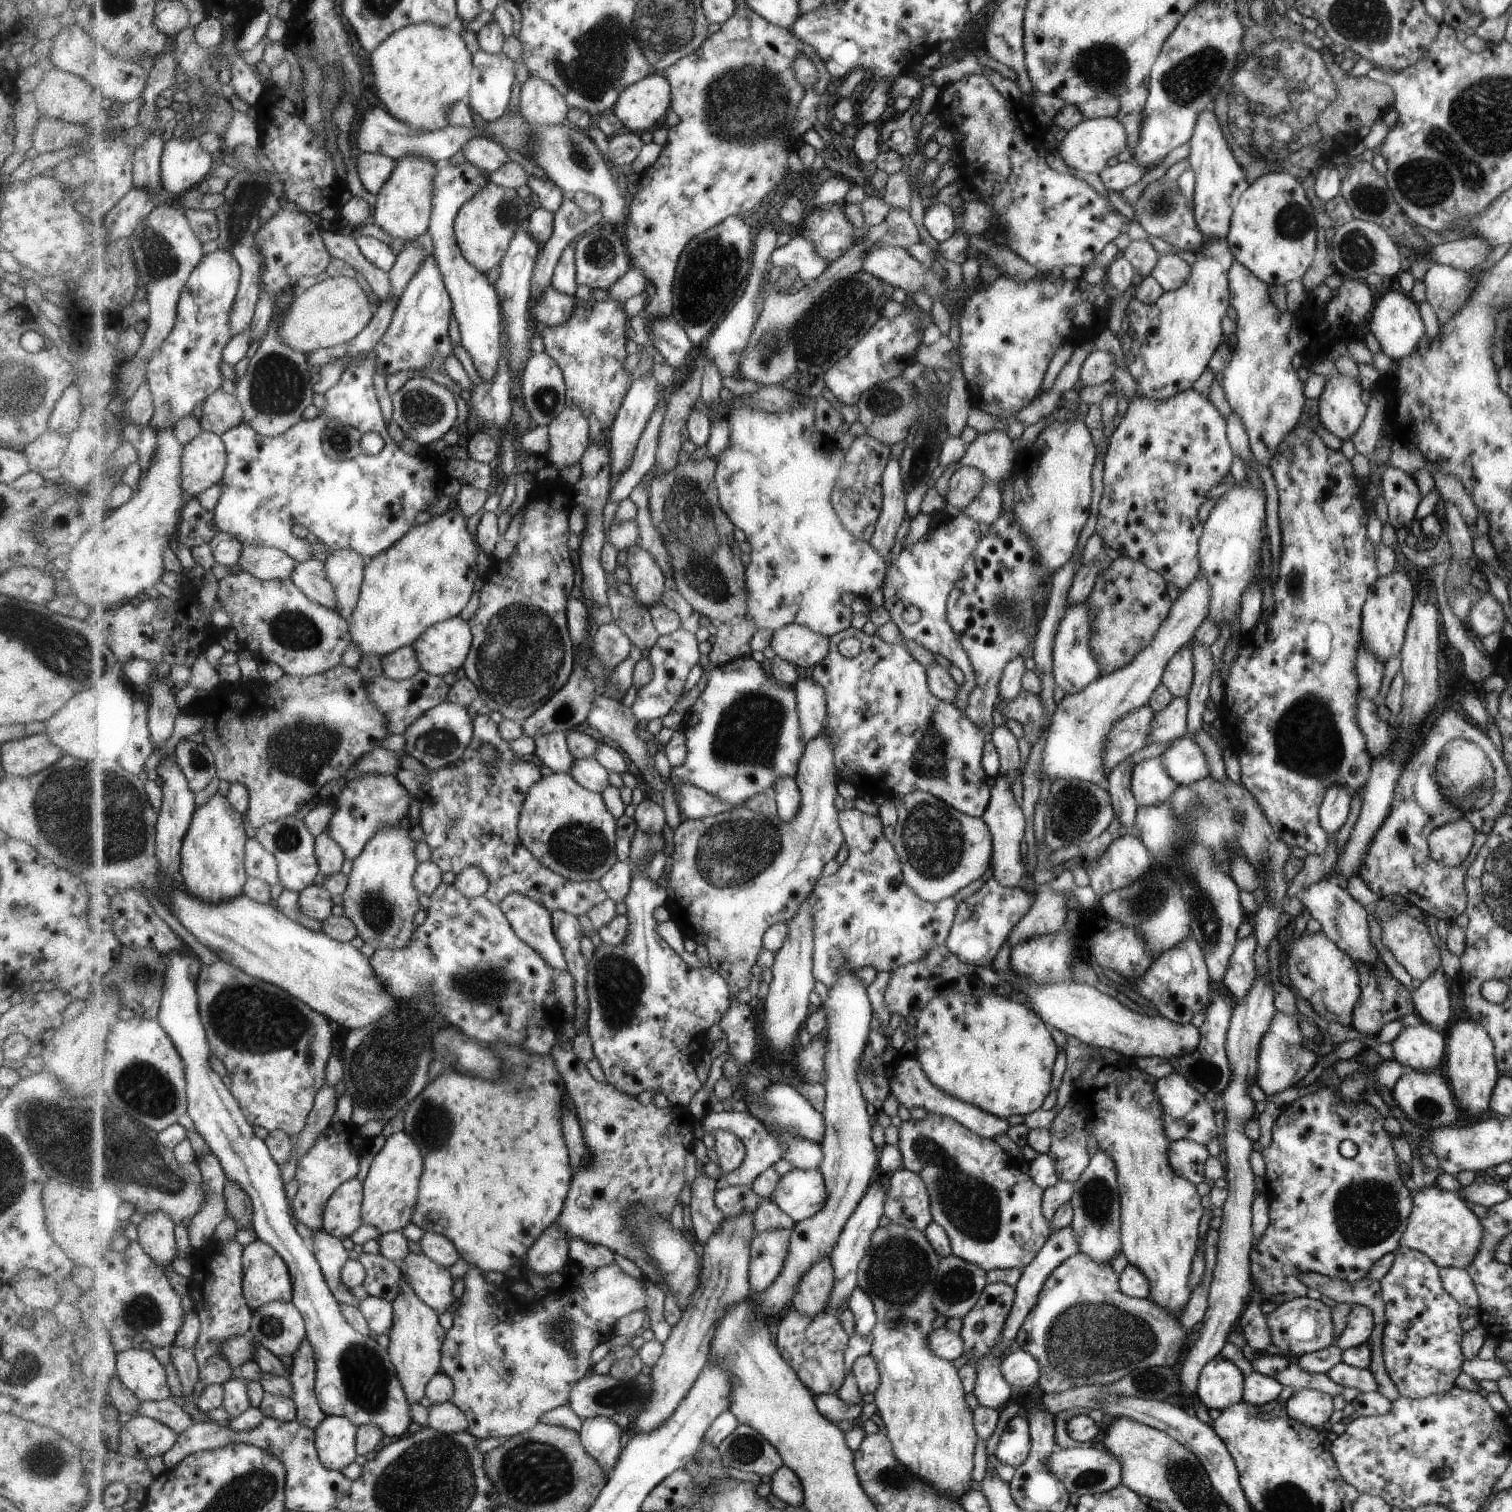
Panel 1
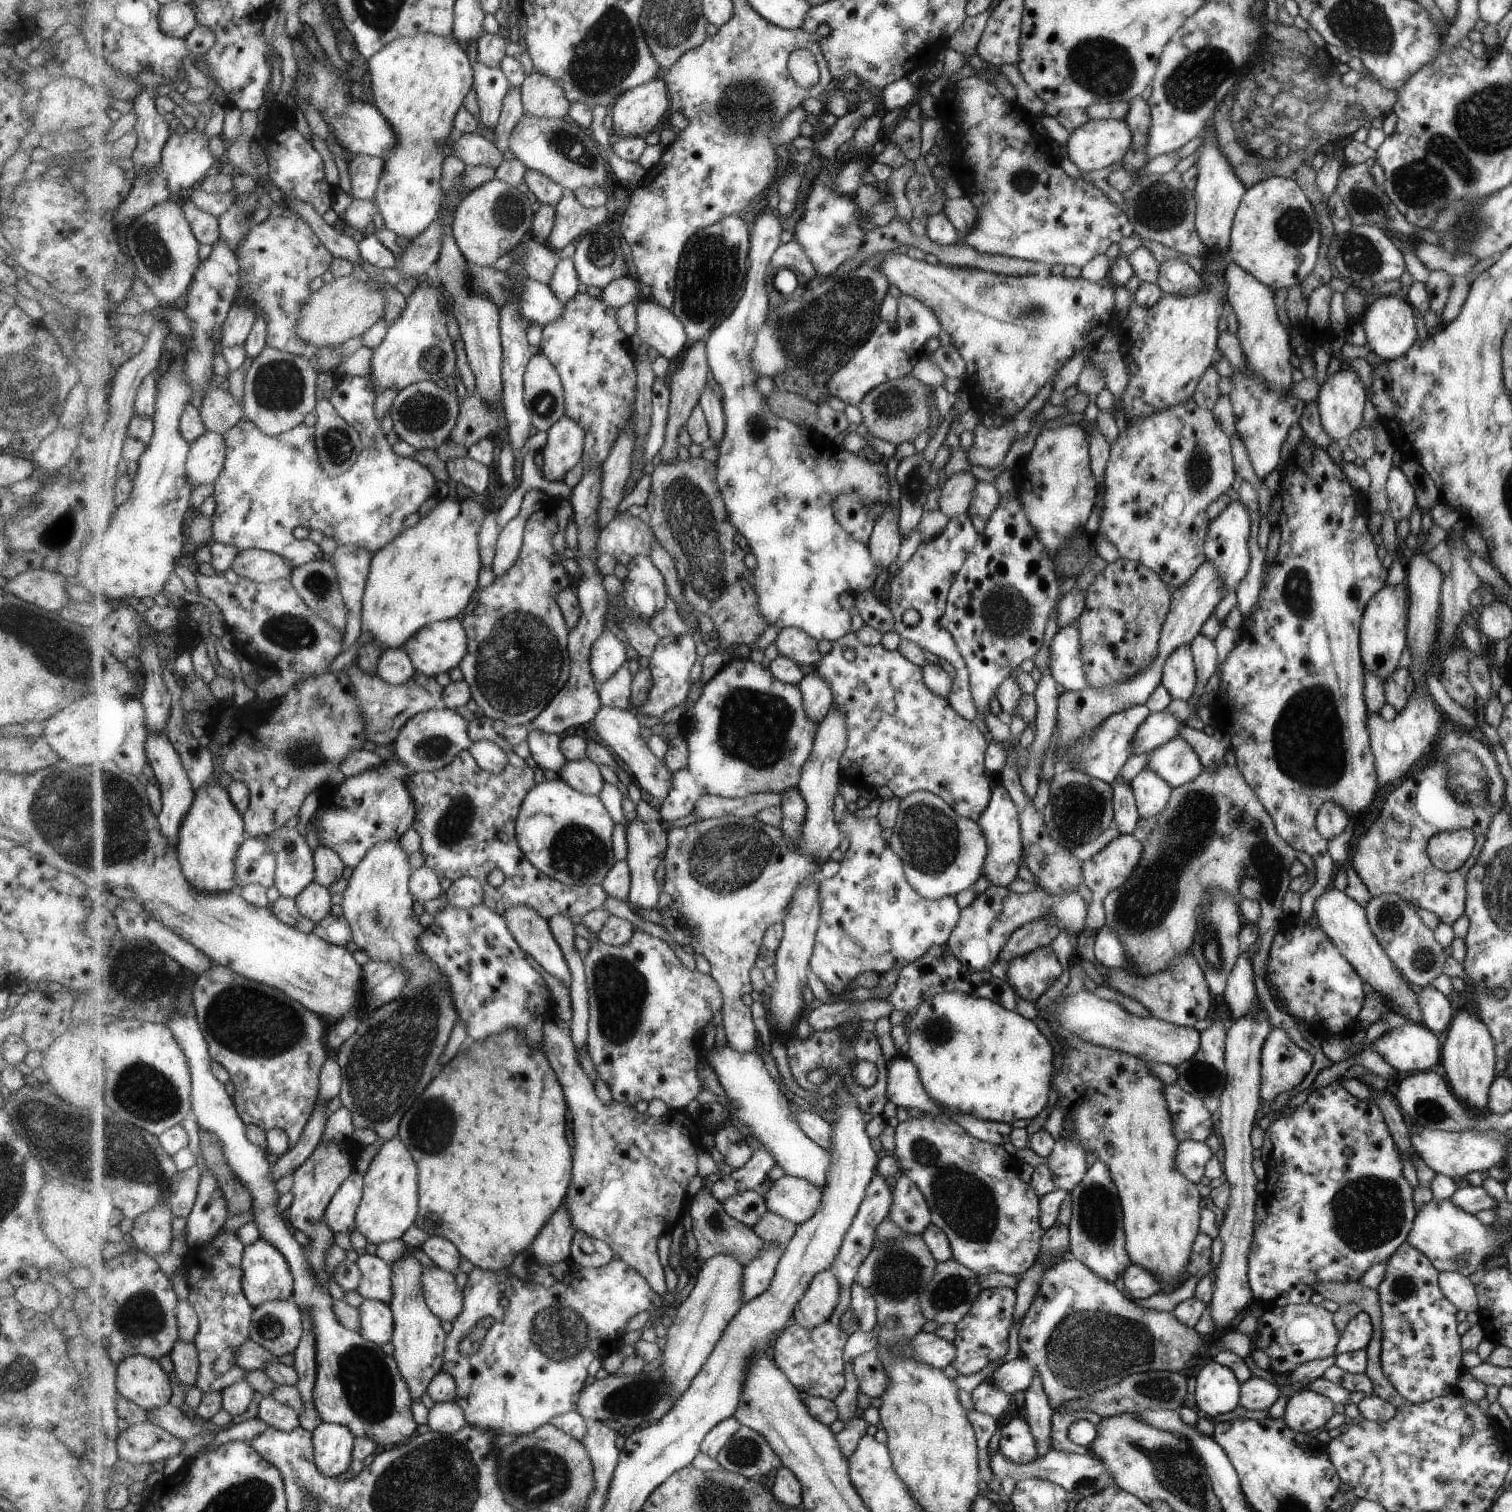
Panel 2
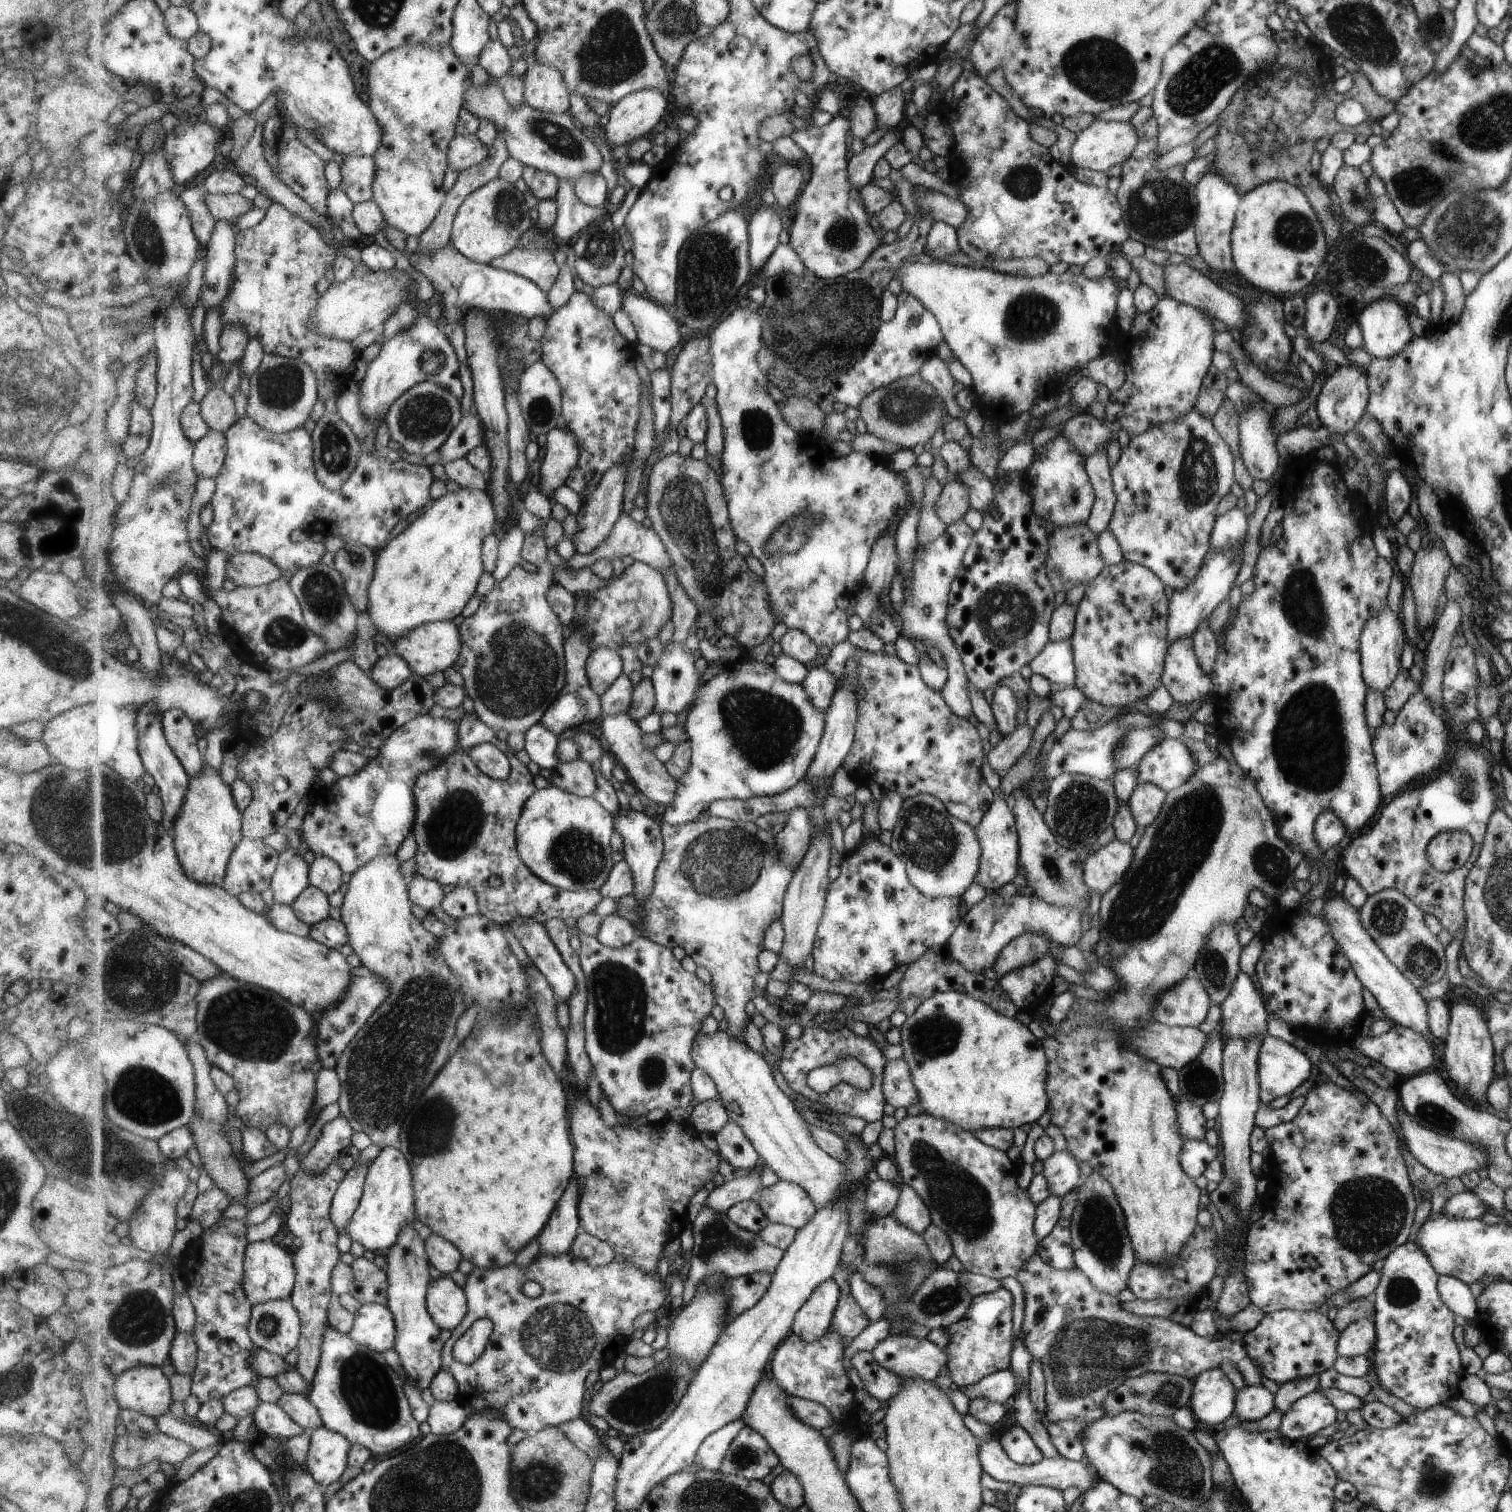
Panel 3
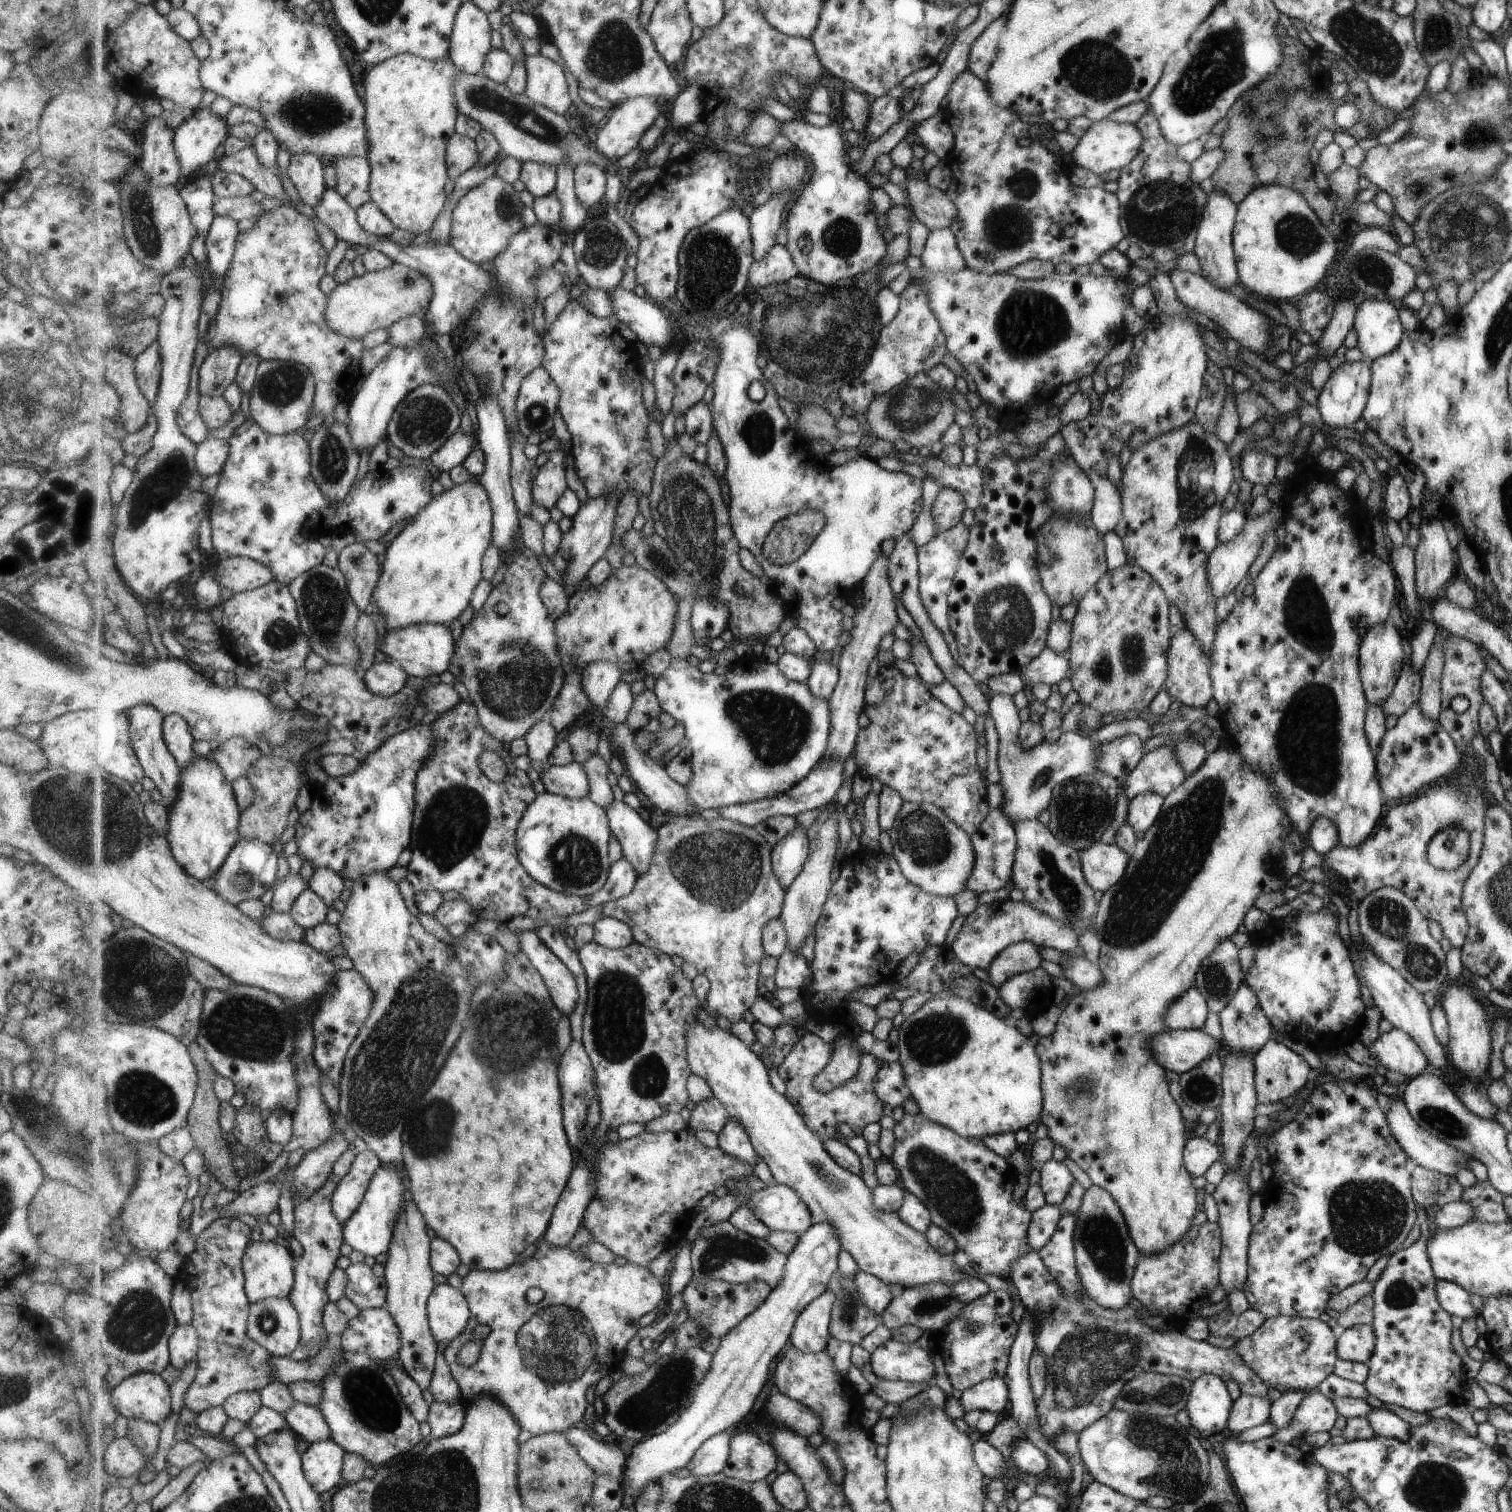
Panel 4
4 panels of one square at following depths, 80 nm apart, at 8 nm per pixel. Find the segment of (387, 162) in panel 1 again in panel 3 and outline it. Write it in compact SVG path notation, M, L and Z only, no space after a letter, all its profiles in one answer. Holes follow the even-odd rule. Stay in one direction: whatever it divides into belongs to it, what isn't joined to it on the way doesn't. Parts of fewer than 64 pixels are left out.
M367 155L341 159L340 188L349 195L355 205L373 199L373 183L377 172L375 158Z

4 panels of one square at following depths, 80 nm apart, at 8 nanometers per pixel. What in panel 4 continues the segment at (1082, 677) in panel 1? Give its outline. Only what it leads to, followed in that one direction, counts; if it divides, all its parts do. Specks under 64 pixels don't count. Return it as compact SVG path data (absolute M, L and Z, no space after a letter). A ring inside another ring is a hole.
M1045 648L1035 658L1024 664L1017 672L1024 686L1043 682L1051 686L1067 678L1069 663L1066 655L1054 653Z

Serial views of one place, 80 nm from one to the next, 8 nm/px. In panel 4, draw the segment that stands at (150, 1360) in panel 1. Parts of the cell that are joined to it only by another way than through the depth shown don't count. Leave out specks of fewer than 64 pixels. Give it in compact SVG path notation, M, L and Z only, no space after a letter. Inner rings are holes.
M137 1373L127 1377L116 1389L112 1390L112 1401L120 1412L122 1422L127 1419L141 1419L156 1425L169 1418L171 1406L172 1387L157 1373Z

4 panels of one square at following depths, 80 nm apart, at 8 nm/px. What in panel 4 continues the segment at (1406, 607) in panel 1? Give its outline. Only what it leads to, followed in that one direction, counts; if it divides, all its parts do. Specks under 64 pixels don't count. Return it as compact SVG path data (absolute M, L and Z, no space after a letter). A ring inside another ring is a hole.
M1387 621L1377 623L1367 630L1360 646L1360 679L1367 705L1381 705L1388 700L1395 688L1396 678L1405 662L1401 651L1400 633Z

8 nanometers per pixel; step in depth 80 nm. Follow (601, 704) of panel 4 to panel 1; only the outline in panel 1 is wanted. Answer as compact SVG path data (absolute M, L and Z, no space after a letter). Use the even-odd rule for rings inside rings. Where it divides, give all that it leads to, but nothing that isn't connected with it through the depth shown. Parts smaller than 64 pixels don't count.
M615 620L611 624L601 625L594 636L594 652L609 669L627 660L633 645L633 641Z

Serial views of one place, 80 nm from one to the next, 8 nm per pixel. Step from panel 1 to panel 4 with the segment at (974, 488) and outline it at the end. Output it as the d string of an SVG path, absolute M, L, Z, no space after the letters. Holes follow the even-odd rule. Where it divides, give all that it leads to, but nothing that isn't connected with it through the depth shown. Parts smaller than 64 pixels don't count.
M941 487L930 506L930 515L938 531L947 530L961 521L961 513L966 509L961 495L952 488Z

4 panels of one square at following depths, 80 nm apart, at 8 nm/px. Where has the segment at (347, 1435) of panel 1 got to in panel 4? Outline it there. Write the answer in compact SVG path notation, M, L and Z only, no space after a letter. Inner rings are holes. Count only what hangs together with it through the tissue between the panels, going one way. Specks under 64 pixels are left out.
M333 1438L309 1446L302 1454L307 1480L319 1494L333 1490L343 1479L346 1450Z

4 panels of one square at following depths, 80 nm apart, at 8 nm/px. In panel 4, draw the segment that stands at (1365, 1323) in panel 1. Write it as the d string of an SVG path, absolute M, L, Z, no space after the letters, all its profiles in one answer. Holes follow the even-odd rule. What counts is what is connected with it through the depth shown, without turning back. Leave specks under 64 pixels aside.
M1355 1325L1338 1331L1336 1358L1342 1361L1365 1363L1375 1352L1376 1335L1371 1325Z

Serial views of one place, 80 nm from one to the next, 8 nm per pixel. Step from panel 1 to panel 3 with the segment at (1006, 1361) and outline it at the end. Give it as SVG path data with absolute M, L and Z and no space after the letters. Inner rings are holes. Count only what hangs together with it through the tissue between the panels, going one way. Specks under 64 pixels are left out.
M1007 1368L992 1372L980 1381L958 1389L967 1396L969 1403L974 1399L987 1399L1003 1405L1009 1402L1016 1388L1016 1375Z

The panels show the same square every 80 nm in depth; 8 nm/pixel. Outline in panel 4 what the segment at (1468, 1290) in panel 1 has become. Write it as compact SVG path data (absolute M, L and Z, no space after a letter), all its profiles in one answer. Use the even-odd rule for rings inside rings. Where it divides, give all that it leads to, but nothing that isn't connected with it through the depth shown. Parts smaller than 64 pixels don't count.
M1436 1279L1436 1299L1445 1311L1459 1318L1475 1317L1469 1293L1451 1281Z

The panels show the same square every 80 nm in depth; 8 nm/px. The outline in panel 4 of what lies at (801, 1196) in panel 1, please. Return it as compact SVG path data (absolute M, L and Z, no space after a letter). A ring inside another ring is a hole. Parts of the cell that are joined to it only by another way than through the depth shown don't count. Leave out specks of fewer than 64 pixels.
M777 1183L775 1186L752 1192L751 1198L745 1204L772 1231L803 1234L814 1222L809 1205L796 1190L787 1185Z

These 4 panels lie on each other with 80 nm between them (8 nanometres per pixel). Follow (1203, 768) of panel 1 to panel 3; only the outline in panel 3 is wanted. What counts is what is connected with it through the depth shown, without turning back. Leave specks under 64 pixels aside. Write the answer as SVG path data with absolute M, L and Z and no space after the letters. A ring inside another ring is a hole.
M1166 737L1136 762L1136 785L1153 783L1168 793L1188 780L1195 768L1187 747Z

